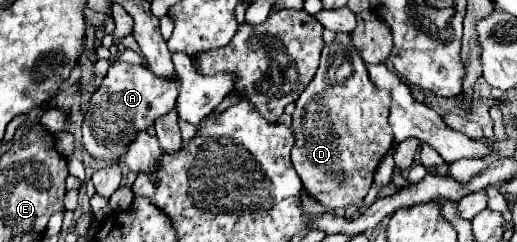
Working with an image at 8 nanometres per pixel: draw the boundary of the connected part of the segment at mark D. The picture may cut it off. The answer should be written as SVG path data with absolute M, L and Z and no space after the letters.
M337 35L333 43L323 47L321 63L313 81L295 101L295 113L293 113L293 125L291 125L295 133L295 145L291 149L291 161L297 175L303 181L305 191L313 195L317 201L321 201L325 207L333 207L333 209L349 207L365 199L373 183L373 173L377 165L389 153L393 145L391 127L387 123L389 103L391 101L387 91L375 91L375 85L371 83L367 75L367 67L363 59L359 59L359 53L355 51L355 47L351 47L349 35Z

